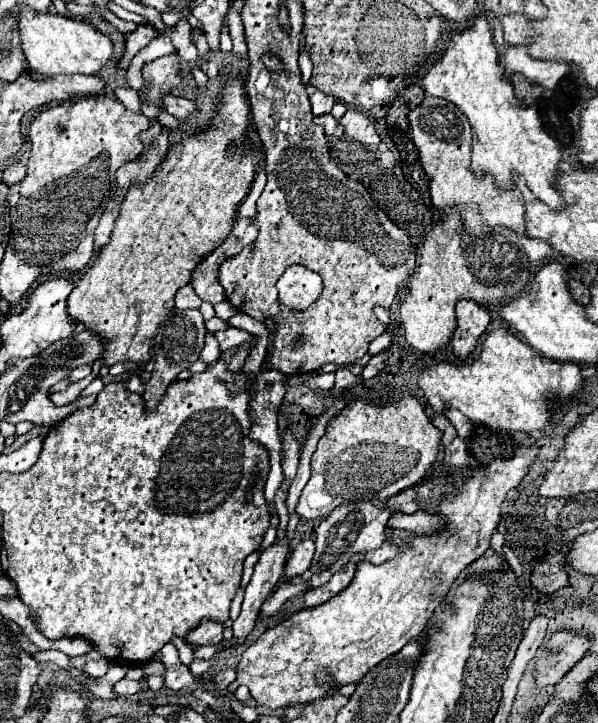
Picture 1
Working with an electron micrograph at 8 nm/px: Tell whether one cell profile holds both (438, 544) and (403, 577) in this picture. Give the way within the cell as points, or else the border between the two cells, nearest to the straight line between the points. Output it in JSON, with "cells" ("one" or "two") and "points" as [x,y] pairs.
{"cells":"one","points":[[412,574]]}

